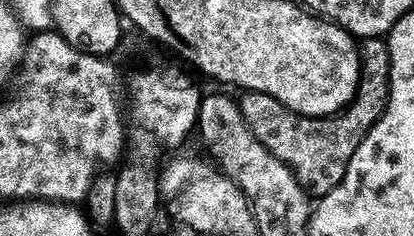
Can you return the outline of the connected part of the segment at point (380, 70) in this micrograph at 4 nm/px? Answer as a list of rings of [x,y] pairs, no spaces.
[[[369,38],[360,45],[364,80],[357,88],[357,97],[348,108],[332,116],[300,116],[271,94],[242,91],[239,107],[245,125],[255,138],[293,171],[310,197],[320,198],[335,190],[347,174],[351,154],[359,150],[359,142],[381,120],[389,103],[389,46],[384,39]]]

